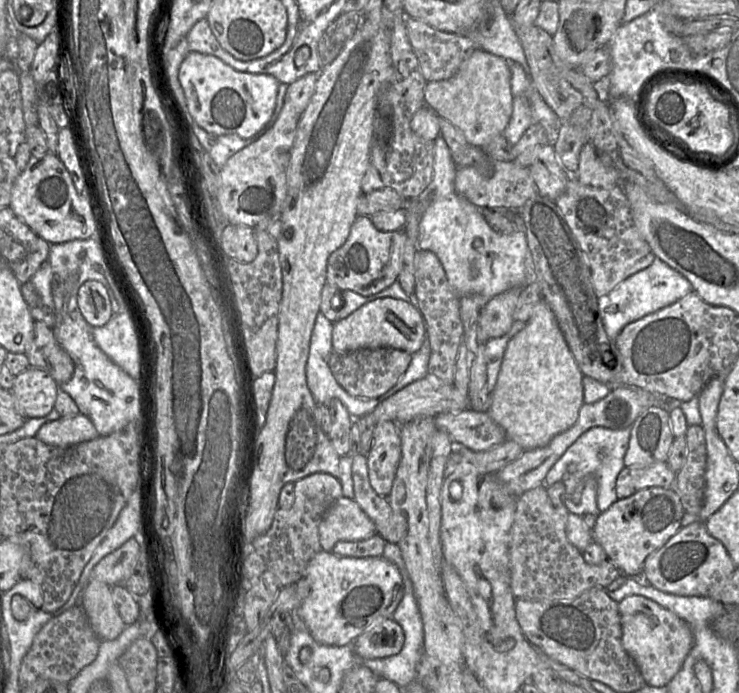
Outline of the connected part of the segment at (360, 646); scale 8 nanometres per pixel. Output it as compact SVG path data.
M388 618L374 623L351 645L361 658L376 659L398 654L404 642L405 635L402 627L392 618Z

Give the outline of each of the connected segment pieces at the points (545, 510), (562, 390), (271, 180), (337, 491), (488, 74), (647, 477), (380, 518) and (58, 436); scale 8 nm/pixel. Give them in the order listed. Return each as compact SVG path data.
M545 484L517 497L506 549L509 590L516 599L533 601L569 600L594 587L605 589L618 577L624 576L609 559L598 565L591 565L585 561L581 552L567 538L566 527L569 514L564 504L560 507L553 505L547 494Z
M542 299L526 327L506 348L497 383L490 395L489 414L504 429L507 438L518 443L524 451L544 447L554 436L566 431L577 421L579 410L585 403L583 377L555 314Z
M309 73L288 84L282 109L265 133L232 155L221 167L220 187L216 197L219 211L229 224L255 227L265 218L281 212L287 192L287 168L300 118L314 92L319 73Z
M314 473L294 483L294 503L290 509L278 508L267 532L256 537L252 548L264 559L279 587L298 582L309 561L320 552L319 524L328 508L343 496L338 478L326 473Z
M479 48L451 78L428 82L424 98L427 107L463 133L468 145L483 149L490 139L504 133L512 116L514 96L507 61Z
M655 462L644 468L624 467L616 479L615 490L618 499L627 498L639 490L662 487L672 488L676 472L667 462Z
M352 455L352 479L354 501L374 523L377 535L386 542L398 544L406 535L405 518L396 513L386 497L378 495L372 488L365 455Z
M78 413L46 422L39 428L35 437L48 445L68 447L95 439L99 435L91 419Z

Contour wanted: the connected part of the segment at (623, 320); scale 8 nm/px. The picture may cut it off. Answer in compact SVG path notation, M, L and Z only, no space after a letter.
M656 258L648 268L632 275L609 294L598 298L600 316L609 340L614 342L626 325L656 313L692 292L691 283L683 275Z

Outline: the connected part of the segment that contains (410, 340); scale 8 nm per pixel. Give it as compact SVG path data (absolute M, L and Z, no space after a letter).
M391 297L370 301L346 318L333 323L332 347L334 352L390 347L414 354L421 349L426 339L426 325L418 308L408 301Z

